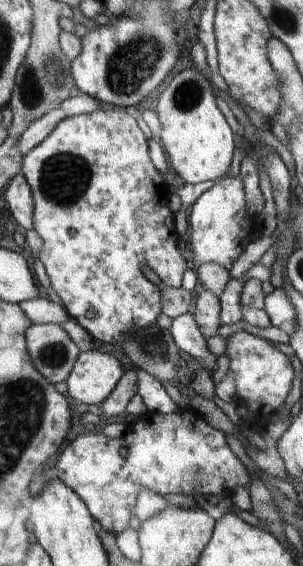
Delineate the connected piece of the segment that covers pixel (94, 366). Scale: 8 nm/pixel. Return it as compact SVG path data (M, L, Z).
M86 351L79 355L70 377L66 381L70 397L88 405L106 402L122 381L125 361L99 352Z

